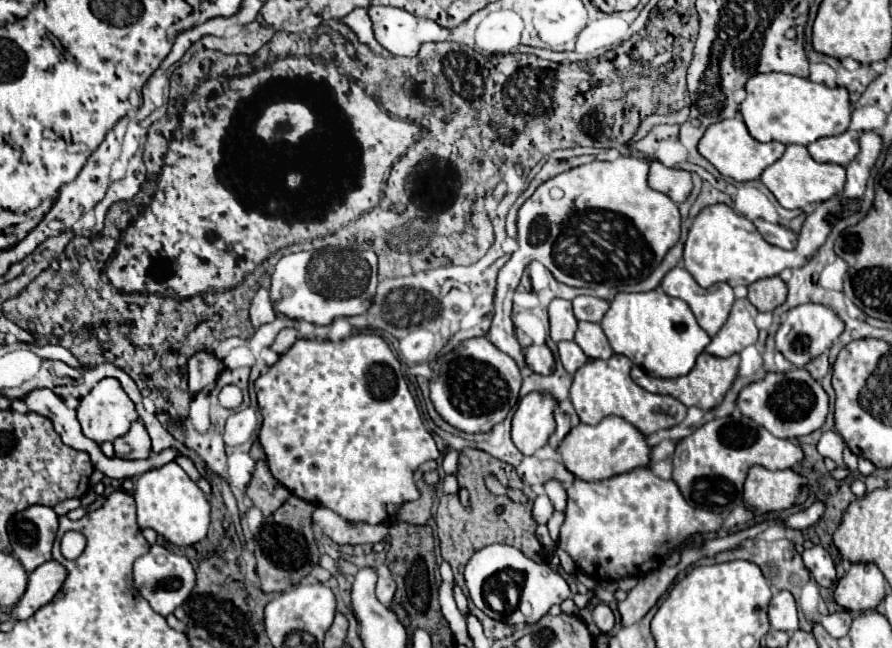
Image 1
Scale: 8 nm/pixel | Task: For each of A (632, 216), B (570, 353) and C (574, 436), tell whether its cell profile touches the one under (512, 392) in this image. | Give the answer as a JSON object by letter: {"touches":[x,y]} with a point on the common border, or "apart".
{"A":{"touches":[503,351]},"B":"apart","C":"apart"}

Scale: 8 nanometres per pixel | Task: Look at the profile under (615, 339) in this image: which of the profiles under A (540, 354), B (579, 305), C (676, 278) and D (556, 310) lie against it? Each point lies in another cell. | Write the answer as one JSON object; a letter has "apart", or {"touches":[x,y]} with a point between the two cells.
{"A":"apart","B":{"touches":[606,311]},"C":{"touches":[688,307]},"D":"apart"}

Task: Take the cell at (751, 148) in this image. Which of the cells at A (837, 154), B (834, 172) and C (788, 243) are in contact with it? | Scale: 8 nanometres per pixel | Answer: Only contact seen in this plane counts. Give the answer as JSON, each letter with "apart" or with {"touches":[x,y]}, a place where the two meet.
{"A":"apart","B":{"touches":[774,162]},"C":"apart"}

